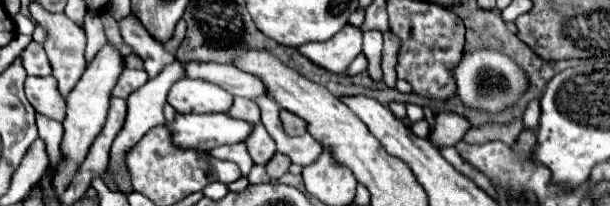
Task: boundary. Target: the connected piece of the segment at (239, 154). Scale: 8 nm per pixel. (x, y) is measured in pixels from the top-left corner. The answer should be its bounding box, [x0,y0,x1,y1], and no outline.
[209,142,253,176]

